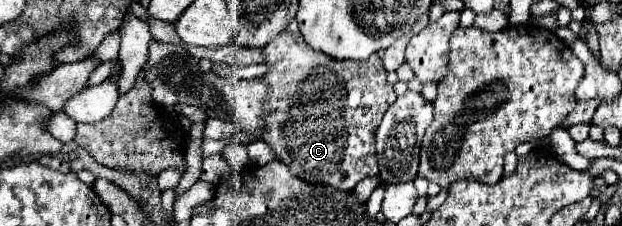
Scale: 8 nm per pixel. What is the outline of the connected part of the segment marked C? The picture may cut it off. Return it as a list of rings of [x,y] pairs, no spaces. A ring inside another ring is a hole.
[[[283,30],[271,44],[259,48],[259,52],[265,56],[263,64],[269,66],[269,72],[257,78],[267,84],[267,96],[263,102],[263,120],[267,128],[259,134],[259,140],[271,146],[275,160],[283,162],[297,178],[305,182],[333,186],[343,192],[353,190],[363,178],[379,176],[375,132],[383,114],[397,98],[393,86],[387,82],[387,70],[383,68],[381,58],[371,54],[365,64],[355,64],[355,60],[331,60],[331,56],[323,56],[323,52],[309,48],[301,32],[289,30]]]

